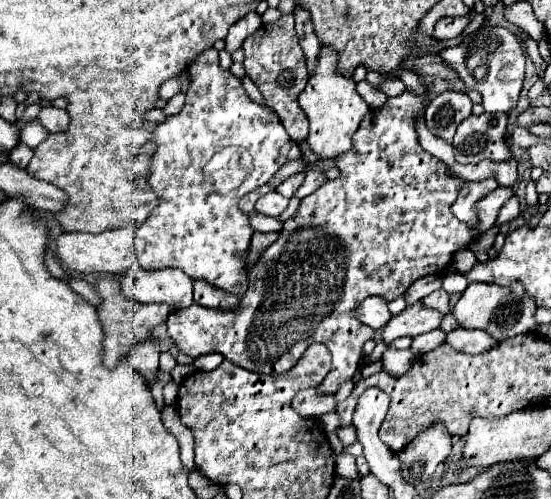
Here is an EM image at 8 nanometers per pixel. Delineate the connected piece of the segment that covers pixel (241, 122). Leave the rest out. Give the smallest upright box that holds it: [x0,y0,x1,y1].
[137,49,301,297]

